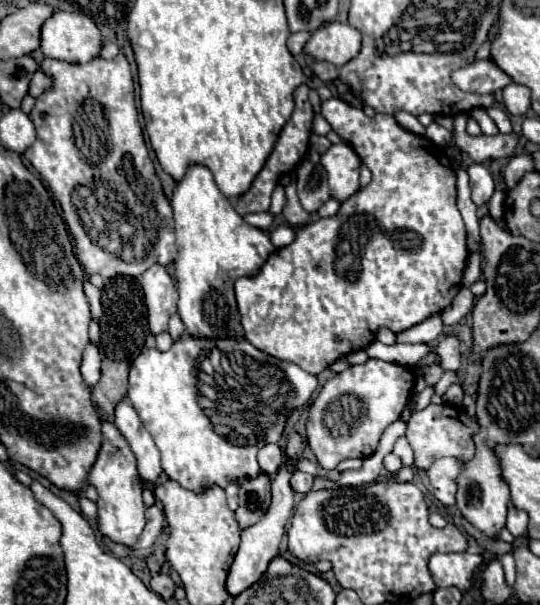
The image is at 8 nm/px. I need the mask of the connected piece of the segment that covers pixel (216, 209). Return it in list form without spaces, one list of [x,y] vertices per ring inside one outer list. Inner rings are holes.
[[[192,164],[184,178],[176,182],[174,194],[170,198],[174,220],[176,220],[176,288],[178,288],[178,314],[186,324],[186,330],[192,336],[210,336],[210,338],[224,338],[224,336],[244,336],[238,306],[234,300],[234,282],[240,276],[252,276],[260,272],[260,266],[266,258],[274,252],[274,246],[264,230],[248,226],[244,218],[234,210],[230,200],[218,190],[212,172],[206,166]]]

